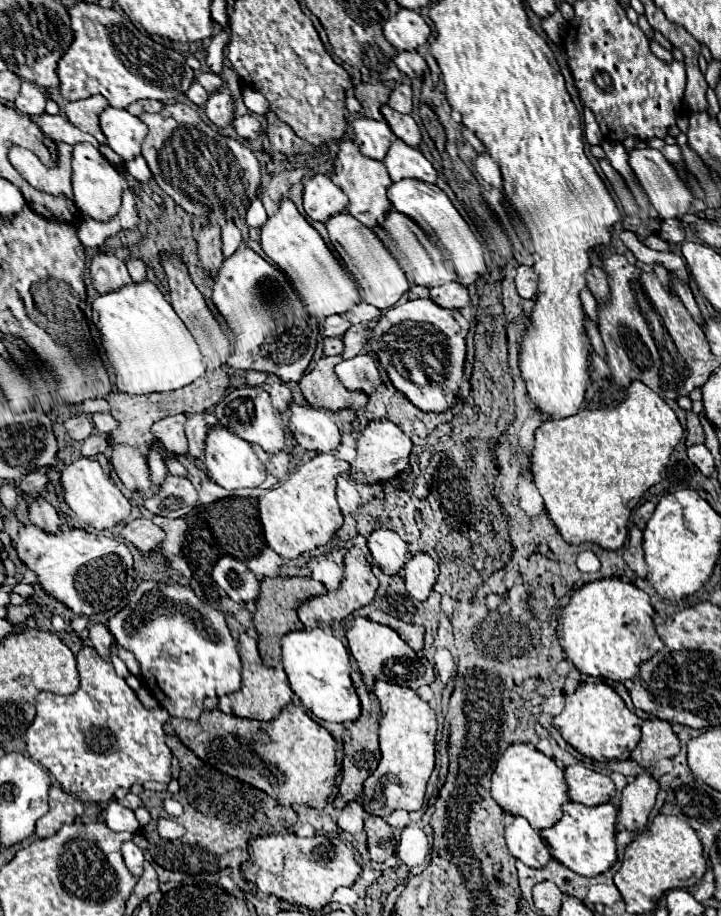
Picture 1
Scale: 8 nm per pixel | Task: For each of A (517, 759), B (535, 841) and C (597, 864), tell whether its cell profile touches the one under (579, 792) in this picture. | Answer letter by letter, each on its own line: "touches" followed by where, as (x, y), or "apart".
A: touches (566, 783)
B: apart
C: touches (588, 805)

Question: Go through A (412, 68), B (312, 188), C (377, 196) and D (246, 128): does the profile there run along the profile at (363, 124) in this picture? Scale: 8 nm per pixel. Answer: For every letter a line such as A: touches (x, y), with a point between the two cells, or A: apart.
A: apart
B: apart
C: touches (362, 153)
D: apart

